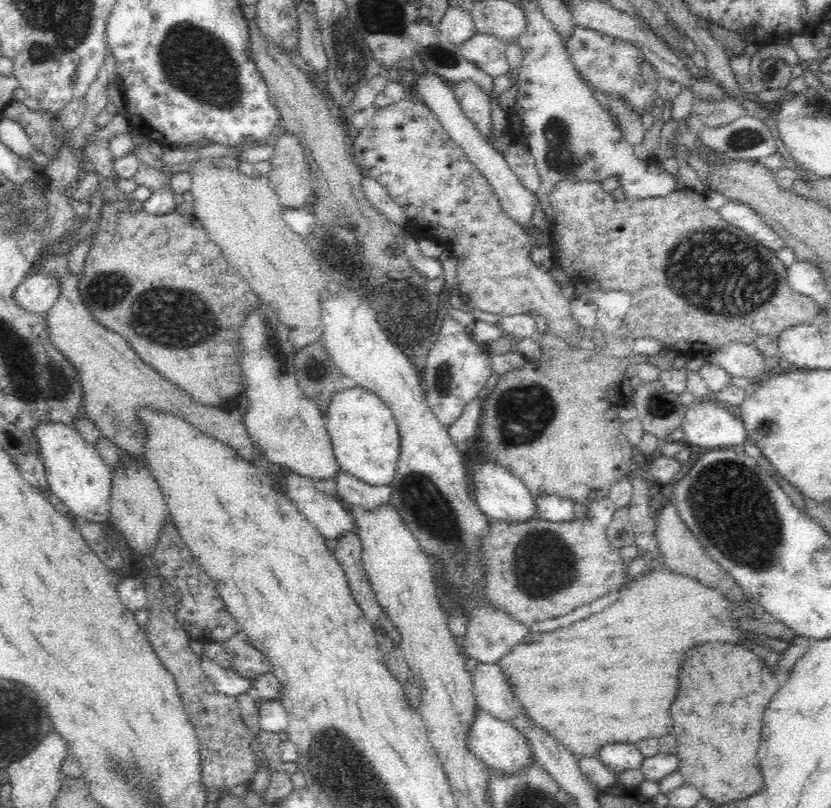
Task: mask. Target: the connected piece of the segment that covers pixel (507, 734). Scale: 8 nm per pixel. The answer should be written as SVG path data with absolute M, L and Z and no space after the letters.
M476 707L476 716L470 724L466 745L468 745L468 751L472 755L476 755L476 758L480 759L487 767L503 772L503 774L520 772L520 770L524 770L524 766L536 761L530 751L528 741L524 739L524 735L520 731L512 727L508 721L494 718L479 707Z

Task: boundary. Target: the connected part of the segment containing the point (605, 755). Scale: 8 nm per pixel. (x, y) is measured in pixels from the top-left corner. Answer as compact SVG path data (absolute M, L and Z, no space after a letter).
M610 743L601 746L596 752L596 758L615 774L622 770L638 769L643 760L642 753L632 743Z

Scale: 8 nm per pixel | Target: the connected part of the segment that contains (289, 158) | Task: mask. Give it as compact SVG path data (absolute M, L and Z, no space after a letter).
M283 131L272 141L272 170L266 176L285 208L303 208L313 194L310 165L296 135Z

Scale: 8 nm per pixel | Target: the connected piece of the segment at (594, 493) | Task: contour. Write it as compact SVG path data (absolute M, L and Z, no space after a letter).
M549 330L539 338L539 341L542 354L537 360L528 361L521 370L514 369L512 372L502 374L494 382L491 382L490 390L483 397L480 420L475 437L482 440L480 448L490 450L488 458L492 458L491 460L498 462L498 465L508 469L512 475L526 485L526 488L533 496L536 496L536 494L554 494L584 505L586 502L608 496L612 485L616 484L616 482L622 482L624 478L628 480L627 475L632 470L632 445L620 432L619 425L623 421L617 416L618 408L624 406L625 402L620 396L620 380L624 378L626 367L622 364L621 359L613 358L610 354L597 354L590 347L571 348L571 346L566 345L562 338L558 338Z

